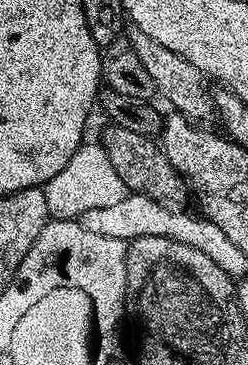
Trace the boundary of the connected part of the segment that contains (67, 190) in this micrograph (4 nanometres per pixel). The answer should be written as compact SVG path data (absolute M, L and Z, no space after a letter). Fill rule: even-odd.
M88 141L73 152L73 160L53 176L42 187L45 192L45 204L49 204L49 215L55 220L75 220L89 208L109 208L112 204L121 204L125 196L129 193L127 186L117 176L116 169L109 162L109 156L103 146L98 142Z

